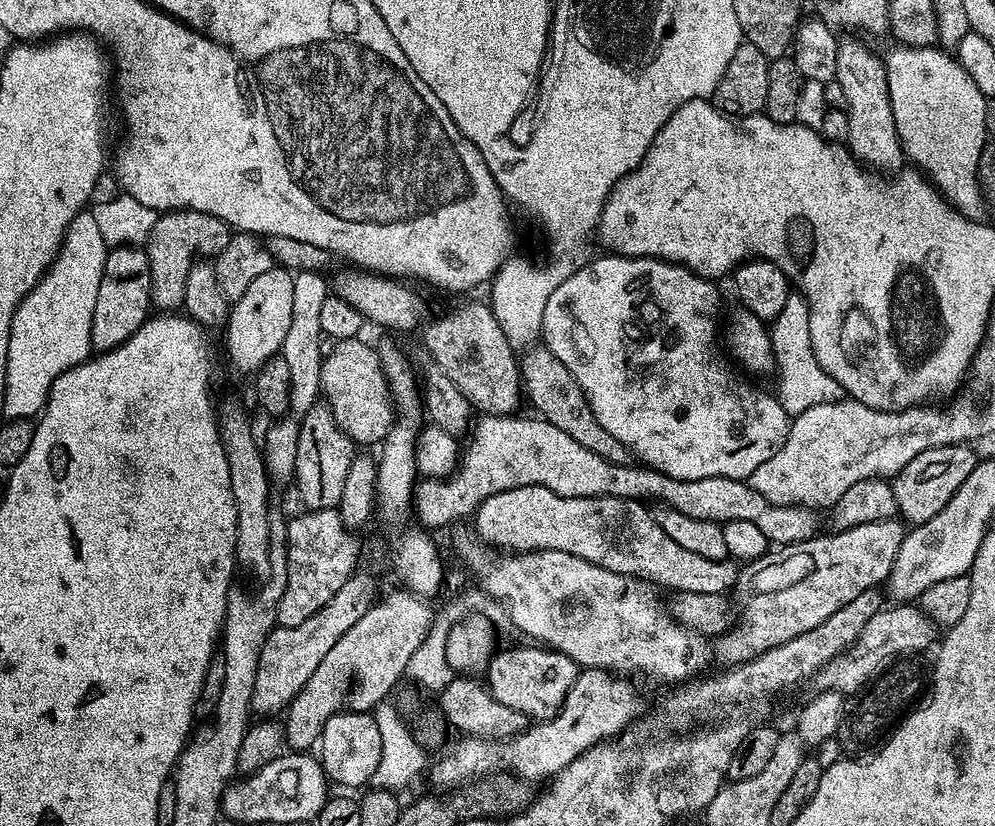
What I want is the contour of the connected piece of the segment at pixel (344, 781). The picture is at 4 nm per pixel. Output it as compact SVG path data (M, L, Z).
M372 712L338 713L326 722L318 741L319 748L319 762L333 785L341 784L344 790L363 789L378 770L378 762L382 758L382 734L378 734L375 715Z

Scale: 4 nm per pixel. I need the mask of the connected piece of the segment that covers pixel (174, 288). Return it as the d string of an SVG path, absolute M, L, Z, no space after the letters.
M173 209L161 213L147 234L144 248L149 261L151 307L156 310L179 309L184 303L186 278L189 277L196 257L228 245L233 235L231 225L216 215L208 215L192 209Z

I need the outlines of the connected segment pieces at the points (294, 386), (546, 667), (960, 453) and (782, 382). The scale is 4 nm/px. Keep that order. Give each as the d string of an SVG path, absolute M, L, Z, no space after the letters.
M300 270L292 277L294 282L293 311L290 314L290 325L286 330L286 338L280 354L286 360L290 371L289 407L303 416L309 409L315 407L320 391L320 368L324 357L324 335L321 330L319 313L322 303L330 294L330 284L320 277L316 270Z
M532 646L536 648L508 648L497 651L493 655L486 669L486 687L502 706L510 706L510 710L518 710L522 715L531 718L533 721L549 720L551 716L560 713L560 707L566 703L569 692L572 691L573 684L576 683L578 675L578 665L566 654L555 651L547 646Z
M961 442L943 444L941 448L927 448L902 471L896 473L891 481L896 511L909 525L924 524L930 518L934 518L934 514L938 514L938 510L942 510L942 506L950 502L958 486L966 482L966 478L978 463L978 456L975 456L968 447L967 443Z
M790 294L769 329L770 351L778 382L776 397L788 415L804 413L811 406L828 404L841 397L840 387L818 366L810 346L809 312L802 296Z

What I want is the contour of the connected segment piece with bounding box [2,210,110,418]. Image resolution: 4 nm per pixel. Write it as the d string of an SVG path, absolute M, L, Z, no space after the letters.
M82 210L68 223L68 228L64 231L64 241L60 243L60 250L52 261L51 268L27 292L12 314L12 324L8 327L6 386L2 389L5 417L39 417L44 411L44 405L48 402L48 395L56 379L75 364L82 364L89 359L94 302L98 302L98 286L102 284L102 274L109 251L109 245L105 244L91 211Z

